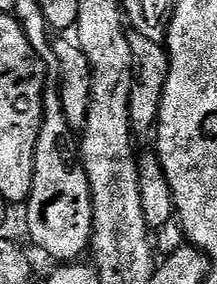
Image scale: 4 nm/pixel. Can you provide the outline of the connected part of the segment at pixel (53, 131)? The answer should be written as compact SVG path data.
M45 71L43 121L35 144L34 179L25 202L26 225L33 243L58 263L72 263L89 250L93 229L93 205L89 180L79 161L76 135L62 107L61 71Z

